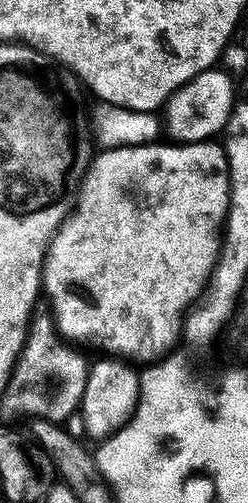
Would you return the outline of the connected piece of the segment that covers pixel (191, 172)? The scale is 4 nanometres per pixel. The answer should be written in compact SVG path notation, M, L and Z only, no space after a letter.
M213 139L194 143L162 143L108 148L99 151L91 159L90 169L86 172L86 177L82 179L82 187L78 190L78 199L65 224L50 241L50 249L46 251L46 259L42 265L44 296L45 299L46 296L50 299L48 307L59 333L67 341L77 342L79 345L91 344L92 347L102 351L99 353L109 354L114 358L125 358L142 366L162 359L178 342L184 317L191 305L203 295L210 273L218 262L218 254L224 239L224 225L230 210L230 164L226 160L226 150L221 143Z

